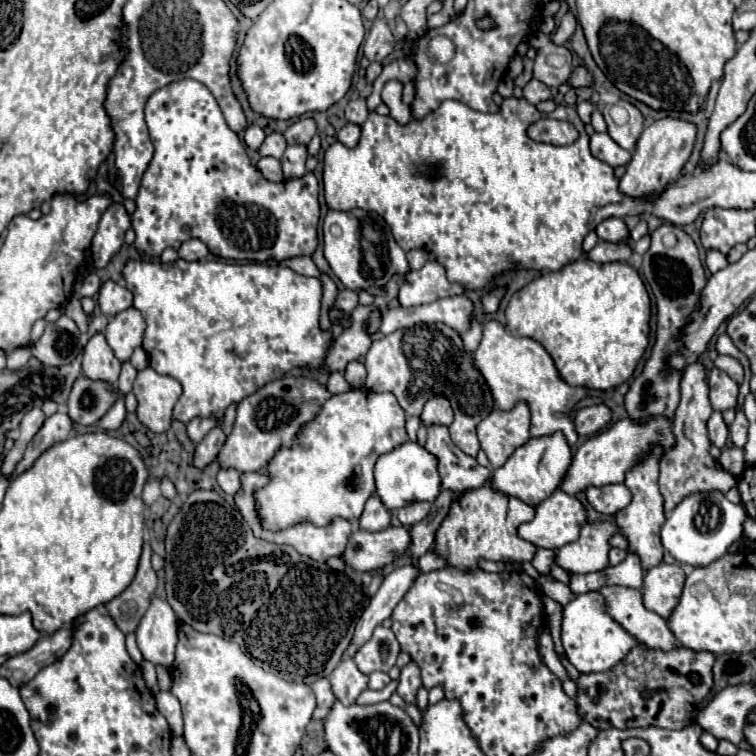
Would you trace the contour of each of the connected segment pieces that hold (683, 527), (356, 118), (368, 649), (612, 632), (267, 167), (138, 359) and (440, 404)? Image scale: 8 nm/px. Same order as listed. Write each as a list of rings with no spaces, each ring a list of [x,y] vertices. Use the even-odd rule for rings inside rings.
[[[694,492],[686,496],[666,518],[660,538],[664,548],[682,564],[706,566],[728,552],[728,546],[742,536],[742,522],[746,510],[740,504],[732,504],[722,492]]]
[[[356,98],[350,100],[346,106],[346,120],[354,122],[354,124],[364,124],[368,118],[368,106],[366,106],[366,98]]]
[[[376,626],[372,638],[364,642],[354,654],[354,662],[360,672],[370,674],[374,670],[388,672],[396,664],[396,656],[400,652],[400,644],[390,628]]]
[[[598,592],[578,594],[570,604],[564,606],[562,620],[562,646],[566,658],[574,664],[578,672],[604,672],[616,666],[636,640],[604,612],[604,600]]]
[[[260,158],[260,162],[256,164],[256,168],[260,170],[260,174],[270,180],[270,182],[282,182],[282,168],[280,162],[276,158]]]
[[[136,348],[136,350],[134,350],[134,356],[130,358],[130,364],[132,364],[136,370],[148,368],[148,356],[146,356],[144,348]]]
[[[444,394],[432,396],[432,398],[426,402],[420,420],[422,420],[426,426],[430,426],[430,424],[450,426],[452,420],[454,420],[454,412],[452,412],[450,400],[448,400]]]

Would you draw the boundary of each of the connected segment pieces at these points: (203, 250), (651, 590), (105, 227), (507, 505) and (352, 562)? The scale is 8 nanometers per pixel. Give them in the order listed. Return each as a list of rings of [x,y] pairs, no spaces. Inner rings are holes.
[[[186,240],[180,248],[178,248],[180,258],[184,260],[204,260],[208,256],[208,248],[204,242],[200,240]]]
[[[660,562],[658,566],[646,570],[642,598],[644,606],[662,618],[668,618],[680,600],[684,588],[684,570],[678,564]]]
[[[113,203],[102,215],[102,222],[92,238],[92,262],[96,268],[104,268],[110,258],[124,244],[124,235],[131,228],[132,220],[125,207]]]
[[[488,486],[466,490],[452,502],[448,516],[436,532],[436,552],[440,552],[450,566],[462,570],[476,570],[478,558],[530,562],[536,546],[518,538],[516,530],[522,522],[532,520],[534,512],[536,510],[532,506],[520,502],[518,498],[504,498],[504,494],[496,494],[496,490]]]
[[[404,526],[386,528],[382,532],[354,530],[348,538],[346,550],[340,556],[348,566],[358,572],[372,572],[402,556],[408,548],[410,534]]]

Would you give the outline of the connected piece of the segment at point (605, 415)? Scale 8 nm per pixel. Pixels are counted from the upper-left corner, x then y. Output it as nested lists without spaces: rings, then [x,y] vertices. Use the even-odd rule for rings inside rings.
[[[604,404],[586,406],[586,408],[578,410],[574,416],[576,434],[578,436],[592,436],[598,430],[602,430],[610,422],[610,418],[612,418],[612,412]]]

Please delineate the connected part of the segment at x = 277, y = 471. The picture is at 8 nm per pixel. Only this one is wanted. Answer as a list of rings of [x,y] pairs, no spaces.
[[[348,390],[328,398],[318,416],[300,426],[292,446],[282,446],[264,468],[270,482],[254,492],[264,528],[286,530],[304,522],[328,526],[336,518],[358,522],[366,500],[376,492],[374,464],[380,454],[406,442],[406,412],[394,394]]]

